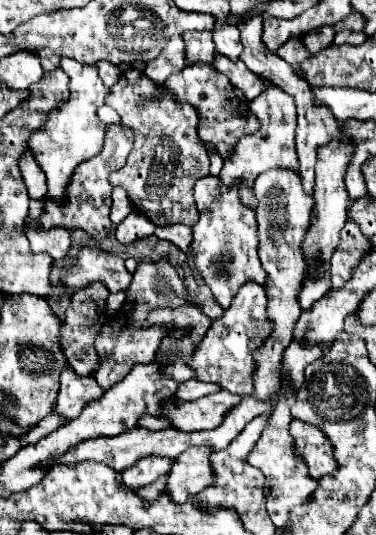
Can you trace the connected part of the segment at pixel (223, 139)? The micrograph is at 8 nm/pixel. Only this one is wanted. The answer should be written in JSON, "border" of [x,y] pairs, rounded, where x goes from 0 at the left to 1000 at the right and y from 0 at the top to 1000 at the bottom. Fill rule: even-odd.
{"border":[[[508,120],[508,123],[487,127],[481,135],[455,138],[439,150],[434,168],[460,176],[465,187],[503,191],[508,198],[524,202],[524,209],[535,209],[535,250],[529,250],[529,258],[540,265],[566,265],[577,273],[582,288],[598,299],[614,292],[620,273],[636,262],[636,254],[684,247],[684,239],[689,239],[689,228],[678,224],[678,217],[668,217],[668,209],[662,209],[657,224],[636,224],[625,217],[630,187],[620,179],[614,157],[609,157],[609,150],[593,138],[582,138],[582,131],[566,120]]]}

